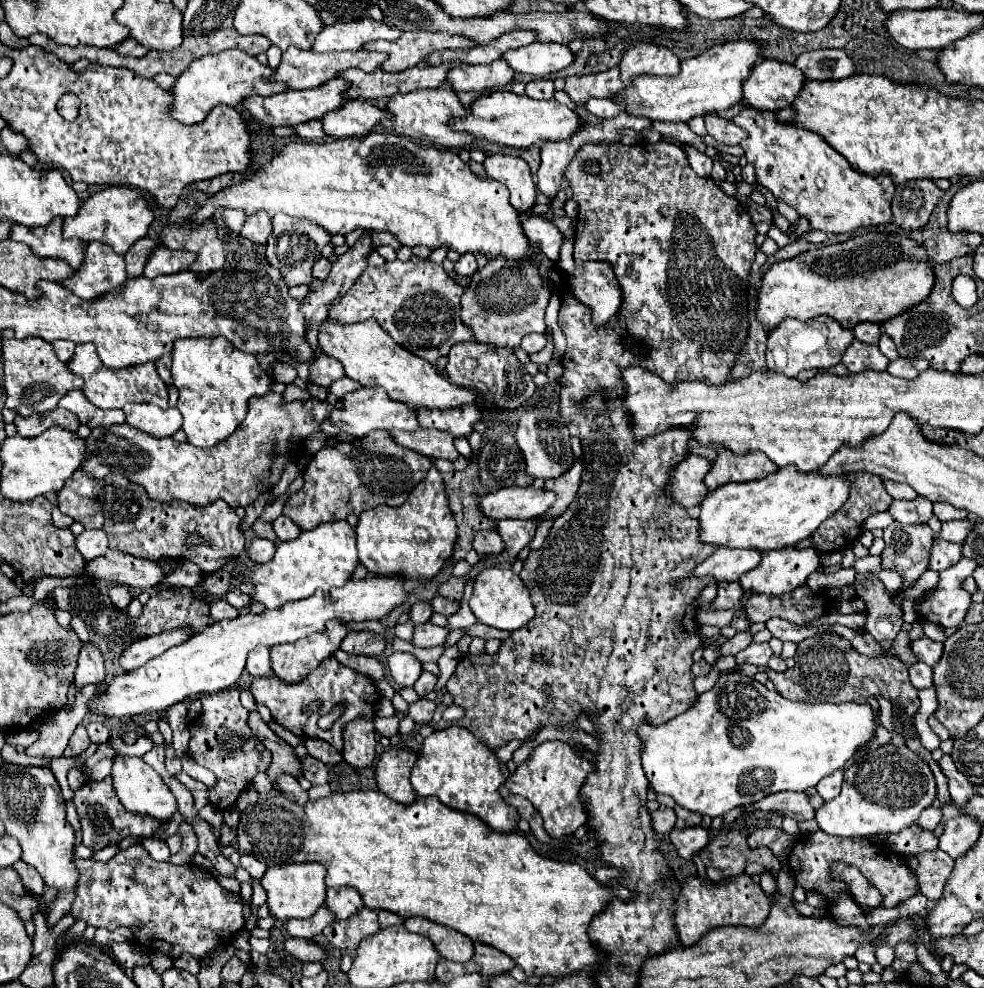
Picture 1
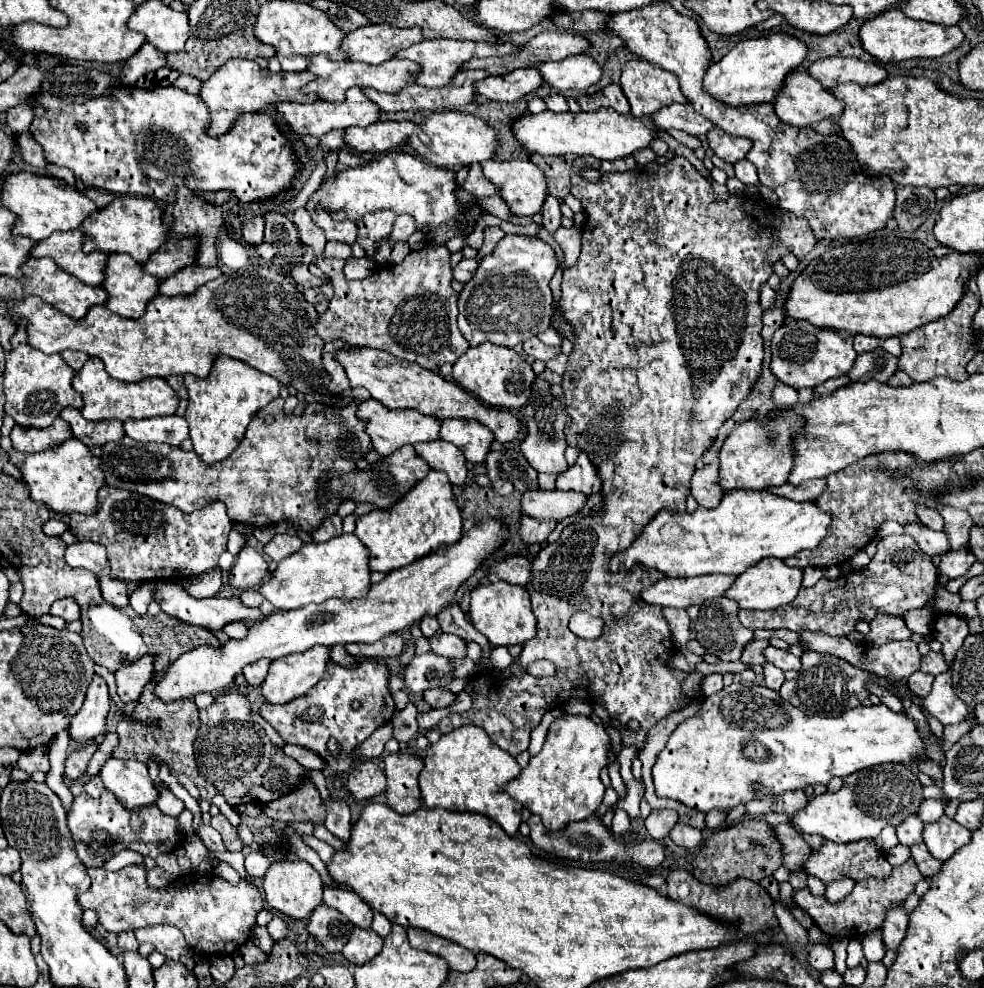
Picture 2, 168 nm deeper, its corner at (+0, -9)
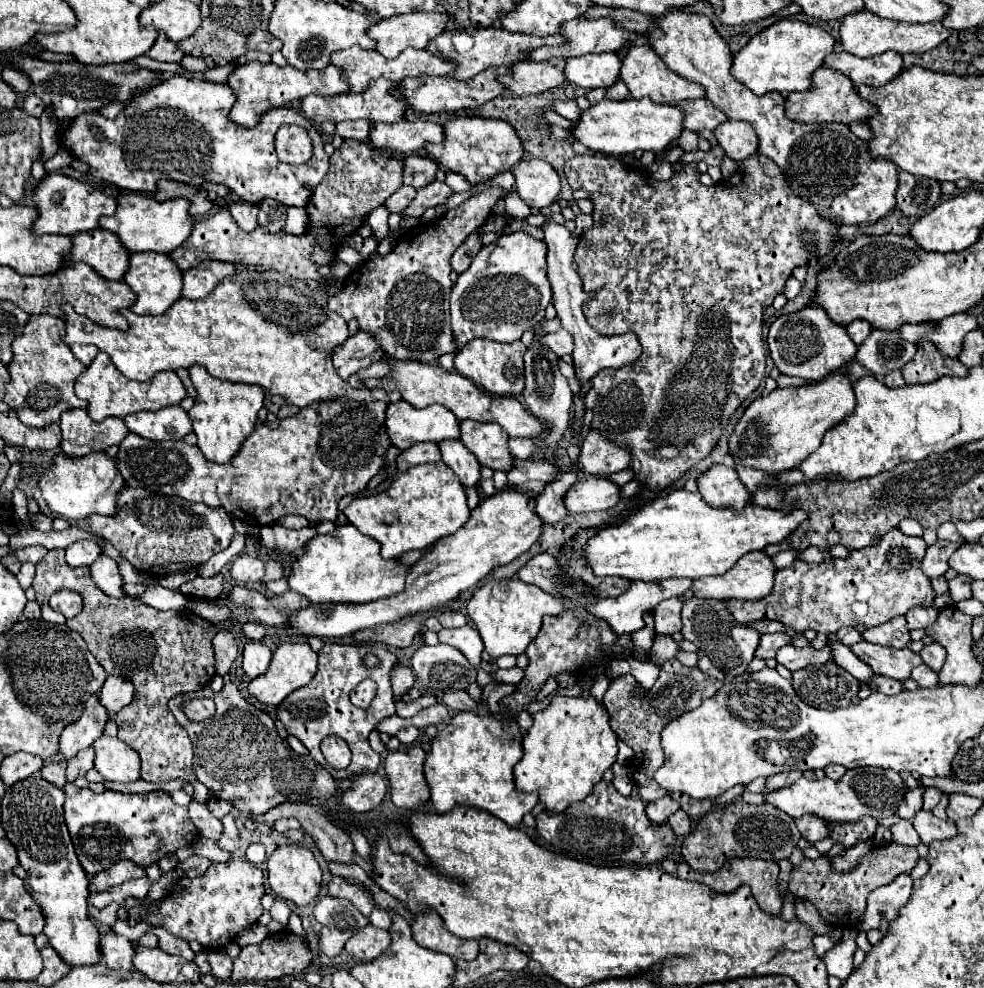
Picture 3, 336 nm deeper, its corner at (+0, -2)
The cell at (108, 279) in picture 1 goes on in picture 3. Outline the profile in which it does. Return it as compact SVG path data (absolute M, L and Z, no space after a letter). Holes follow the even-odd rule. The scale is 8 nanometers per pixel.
M132 253L128 271L124 273L124 283L136 293L136 301L130 307L136 315L160 315L182 297L182 271L170 261L168 255L160 253Z

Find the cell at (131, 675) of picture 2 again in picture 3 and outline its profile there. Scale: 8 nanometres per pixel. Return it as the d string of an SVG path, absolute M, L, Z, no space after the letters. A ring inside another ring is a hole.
M108 675L100 689L100 703L108 711L120 711L134 699L134 687L130 679L122 675Z

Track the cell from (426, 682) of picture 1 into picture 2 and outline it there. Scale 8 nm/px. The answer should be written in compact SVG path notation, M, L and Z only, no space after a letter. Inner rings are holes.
M426 690L424 700L432 708L448 708L448 706L452 706L456 702L456 694L450 692L450 690Z

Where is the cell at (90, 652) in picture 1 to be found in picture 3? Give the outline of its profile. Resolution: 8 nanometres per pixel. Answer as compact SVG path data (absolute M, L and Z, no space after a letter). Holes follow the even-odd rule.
M90 695L88 703L84 705L82 717L68 725L60 735L60 751L66 759L74 757L78 751L88 749L104 731L104 725L108 721L108 711L104 711L104 705L100 705L100 695Z

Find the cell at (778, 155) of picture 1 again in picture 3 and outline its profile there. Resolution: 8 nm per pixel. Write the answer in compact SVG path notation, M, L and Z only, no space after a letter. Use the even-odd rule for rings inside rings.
M680 9L680 11L670 11L668 15L658 15L654 19L656 23L660 23L660 27L656 27L656 31L648 31L646 37L650 41L650 47L656 51L656 55L660 55L660 59L676 75L702 85L706 89L706 99L710 99L728 119L752 123L760 141L758 153L772 159L780 169L784 169L784 173L790 175L786 179L792 191L796 191L802 199L812 203L816 211L820 213L820 217L830 219L840 225L868 225L886 217L896 207L896 199L894 199L894 193L898 187L896 165L888 159L872 159L868 153L868 143L858 139L846 125L842 123L806 125L806 123L790 121L784 115L784 97L780 93L768 93L768 95L758 97L752 91L748 91L748 87L744 87L730 75L730 65L732 65L730 49L724 43L724 39L716 33L716 29L712 27L706 15L686 13Z

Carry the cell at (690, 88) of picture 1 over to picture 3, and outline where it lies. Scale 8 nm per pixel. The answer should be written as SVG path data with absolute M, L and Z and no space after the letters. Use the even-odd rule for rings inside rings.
M782 19L764 31L756 33L746 47L742 47L732 61L732 75L756 95L778 91L790 95L794 91L806 91L810 75L822 65L824 57L832 53L834 39L820 27L802 23L798 19Z

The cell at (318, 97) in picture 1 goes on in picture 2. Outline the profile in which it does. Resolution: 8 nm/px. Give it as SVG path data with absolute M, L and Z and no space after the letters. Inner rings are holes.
M358 86L348 90L344 102L324 102L324 100L312 102L312 104L280 102L280 104L276 104L276 108L278 108L278 114L284 116L284 124L302 136L304 134L322 136L322 134L328 134L330 130L350 128L350 126L370 126L370 124L378 122L378 116L380 116L380 108L374 102L370 102L368 96L364 94L364 90Z

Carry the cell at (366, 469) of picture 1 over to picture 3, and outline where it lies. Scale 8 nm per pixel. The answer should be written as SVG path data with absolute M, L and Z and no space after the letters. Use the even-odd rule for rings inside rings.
M418 443L418 445L404 449L398 455L396 471L402 473L402 471L408 471L414 465L422 465L422 463L428 463L428 461L438 461L438 459L440 459L440 451L438 451L436 443Z

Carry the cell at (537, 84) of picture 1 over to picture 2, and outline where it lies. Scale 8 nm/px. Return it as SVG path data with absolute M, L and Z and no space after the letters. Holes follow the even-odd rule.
M550 94L544 98L544 102L546 102L548 110L552 110L552 112L568 112L568 104L566 104L564 96L560 96L560 94Z

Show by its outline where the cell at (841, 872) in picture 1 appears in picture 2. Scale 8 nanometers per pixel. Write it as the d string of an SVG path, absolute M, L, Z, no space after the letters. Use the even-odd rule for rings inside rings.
M910 858L908 862L904 862L902 866L892 868L892 874L888 878L866 878L856 882L854 890L842 900L842 902L828 902L824 896L814 896L808 888L800 888L792 892L792 900L796 906L800 906L802 910L806 910L816 926L820 928L822 920L828 920L828 936L848 936L850 940L862 940L868 932L880 928L880 922L884 920L884 910L888 910L888 906L896 906L900 902L906 900L906 896L910 892L914 892L914 886L922 880L922 874L916 866L916 862Z

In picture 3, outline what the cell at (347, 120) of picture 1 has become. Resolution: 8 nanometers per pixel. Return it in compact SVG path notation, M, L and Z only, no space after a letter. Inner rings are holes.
M398 121L398 123L374 123L368 143L382 151L392 153L416 153L426 141L440 143L444 139L442 125L432 121Z

